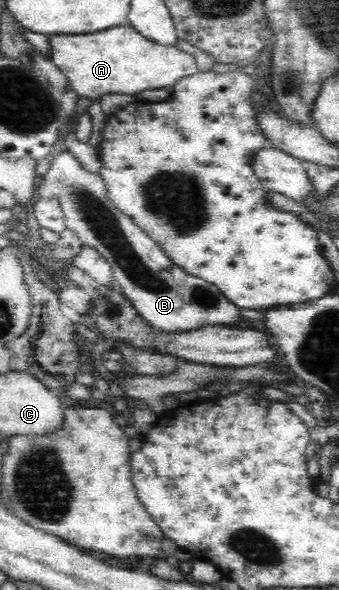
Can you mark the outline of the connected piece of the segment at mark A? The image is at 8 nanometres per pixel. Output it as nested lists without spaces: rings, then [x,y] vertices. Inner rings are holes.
[[[131,25],[89,34],[57,34],[49,37],[51,60],[63,71],[71,89],[79,96],[92,101],[88,113],[92,119],[92,134],[87,142],[97,148],[101,143],[101,130],[106,117],[101,109],[104,95],[120,93],[134,95],[145,90],[173,88],[183,78],[201,73],[195,58],[175,47],[162,45],[145,38]]]

